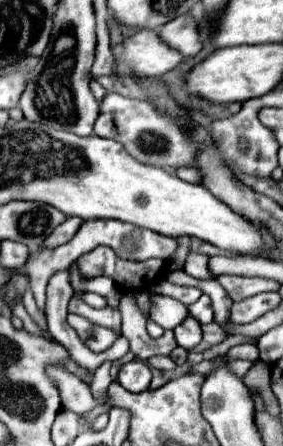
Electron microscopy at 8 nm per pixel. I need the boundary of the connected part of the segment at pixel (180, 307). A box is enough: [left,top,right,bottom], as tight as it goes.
[149,293,187,329]

